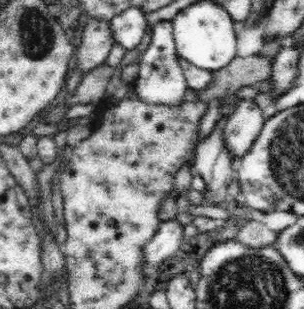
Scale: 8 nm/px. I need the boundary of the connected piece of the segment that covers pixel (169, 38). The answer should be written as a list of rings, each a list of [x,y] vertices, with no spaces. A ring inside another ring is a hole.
[[[162,20],[153,25],[151,43],[140,58],[139,74],[129,85],[132,88],[135,86],[139,99],[150,104],[181,105],[184,101],[184,91],[188,87],[182,66],[179,64],[179,57],[176,55],[170,20]]]

